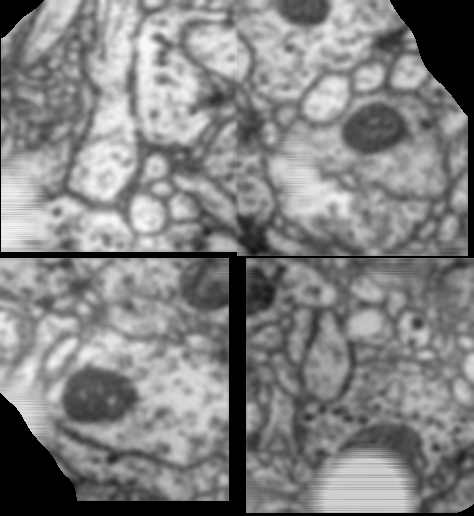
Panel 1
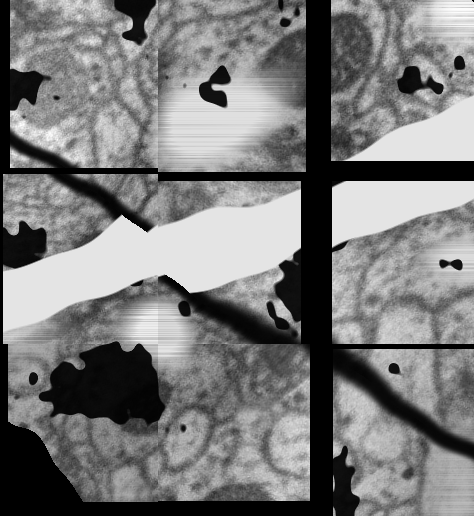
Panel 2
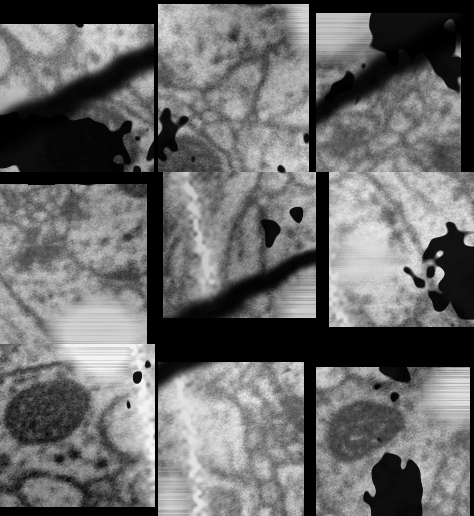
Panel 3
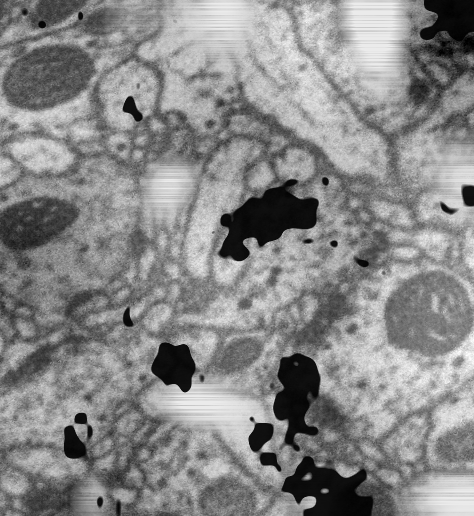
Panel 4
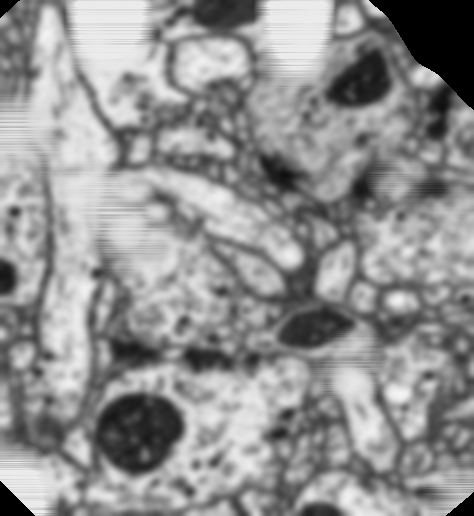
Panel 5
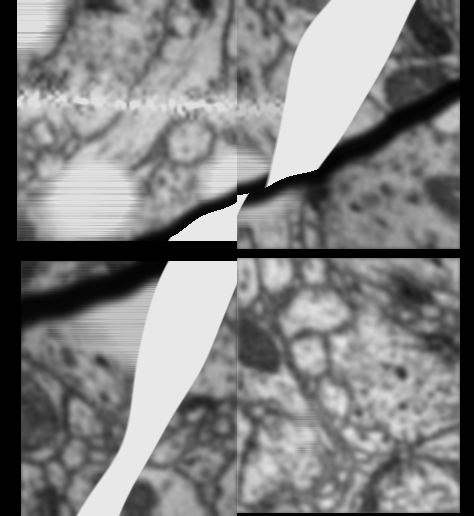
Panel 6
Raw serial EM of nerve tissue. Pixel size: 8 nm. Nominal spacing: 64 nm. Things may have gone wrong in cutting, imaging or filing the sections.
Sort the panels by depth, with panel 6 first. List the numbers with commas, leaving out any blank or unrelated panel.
6, 5, 4, 3, 2, 1

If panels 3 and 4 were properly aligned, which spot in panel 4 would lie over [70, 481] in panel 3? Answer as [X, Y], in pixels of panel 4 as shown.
[68, 144]

